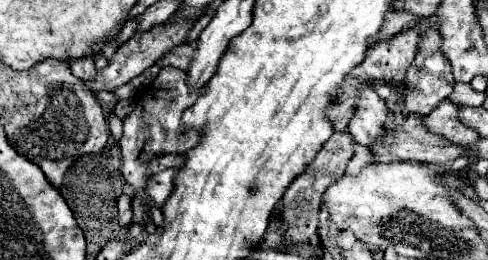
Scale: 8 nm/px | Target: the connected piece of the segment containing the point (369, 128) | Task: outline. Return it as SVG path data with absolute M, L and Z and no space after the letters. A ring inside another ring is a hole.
M362 85L358 91L356 111L348 123L348 133L352 139L364 147L376 141L384 133L384 121L388 115L386 101L376 95L370 85Z

